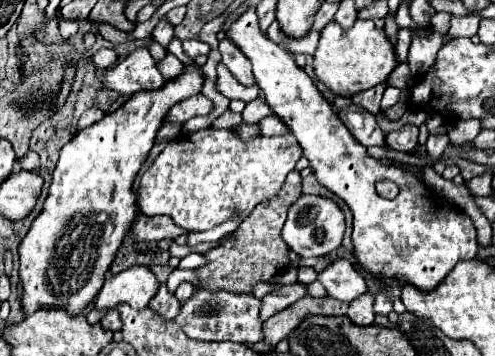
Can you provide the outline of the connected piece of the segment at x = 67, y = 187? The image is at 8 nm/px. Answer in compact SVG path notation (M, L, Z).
M197 65L185 67L185 71L177 79L167 81L161 89L135 93L117 111L105 115L95 125L79 131L61 149L61 157L53 171L53 183L49 187L49 197L43 205L43 211L33 221L29 233L23 237L19 245L19 259L21 259L19 279L23 285L21 309L25 317L29 317L29 313L35 313L39 307L59 307L75 317L81 315L85 307L97 297L105 281L105 273L109 271L109 265L115 259L115 253L121 247L121 241L135 217L135 195L131 191L131 185L155 143L163 117L175 103L197 95L201 87L203 87L201 69Z

